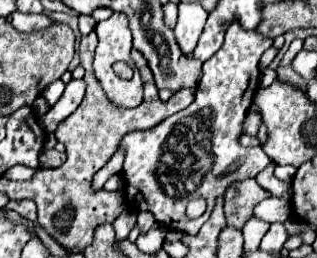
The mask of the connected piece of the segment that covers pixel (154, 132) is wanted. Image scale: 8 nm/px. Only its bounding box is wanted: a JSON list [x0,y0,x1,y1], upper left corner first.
[121,21,272,234]

